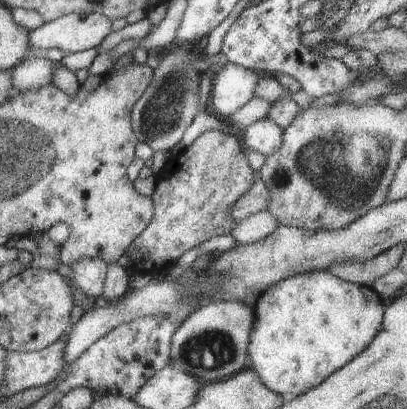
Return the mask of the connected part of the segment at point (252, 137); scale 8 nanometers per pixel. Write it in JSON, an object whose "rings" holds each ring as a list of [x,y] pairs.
{"rings":[[[266,117],[243,129],[240,139],[251,149],[269,157],[282,146],[284,131],[285,129]]]}

